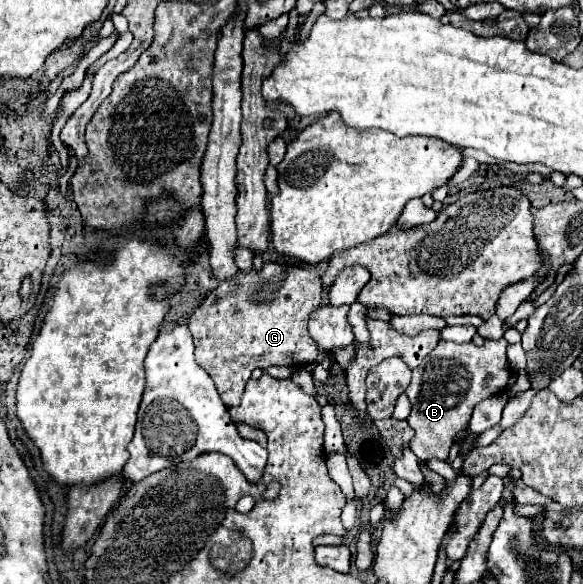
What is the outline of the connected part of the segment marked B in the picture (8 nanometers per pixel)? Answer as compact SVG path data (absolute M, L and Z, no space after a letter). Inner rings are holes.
M487 339L485 347L475 347L473 343L457 345L451 341L439 341L439 345L427 355L427 361L413 369L413 379L405 393L411 401L407 423L415 431L409 449L419 457L419 461L427 461L431 457L445 461L455 435L467 427L473 407L485 397L501 393L505 389L507 379L511 377L505 349L505 339ZM487 375L491 375L493 379L487 387L483 387Z

